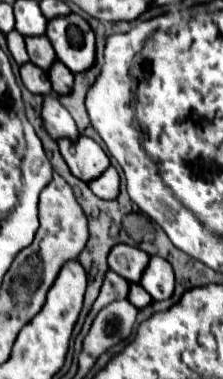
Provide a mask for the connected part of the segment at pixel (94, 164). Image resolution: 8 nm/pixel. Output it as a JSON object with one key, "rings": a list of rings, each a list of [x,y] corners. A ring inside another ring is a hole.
{"rings":[[[80,136],[80,142],[74,146],[76,154],[70,154],[70,142],[58,142],[58,146],[72,174],[84,182],[98,178],[110,166],[106,152],[88,136]]]}

